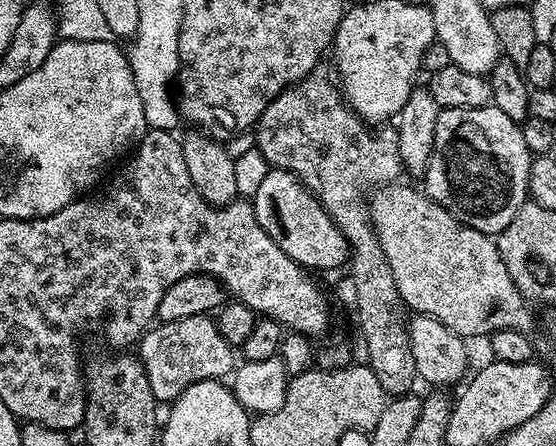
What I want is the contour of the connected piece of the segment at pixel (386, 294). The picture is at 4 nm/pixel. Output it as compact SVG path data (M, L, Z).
M313 69L304 80L288 86L283 93L276 95L276 99L272 99L272 103L268 103L266 110L258 116L258 149L267 161L267 166L295 173L324 207L324 211L328 211L336 227L340 227L344 239L350 245L348 270L350 269L350 277L354 280L354 293L358 296L358 329L366 340L365 360L376 379L380 379L380 387L385 393L406 395L411 392L410 384L416 381L410 331L404 317L402 321L401 315L398 314L400 298L396 279L392 279L392 267L388 267L388 259L384 259L384 251L380 247L374 224L370 221L368 208L368 190L371 186L375 183L394 183L401 178L398 176L403 176L398 138L393 128L371 127L354 114L354 110L347 105L346 98L342 96L339 86L332 80L331 70L327 69Z

